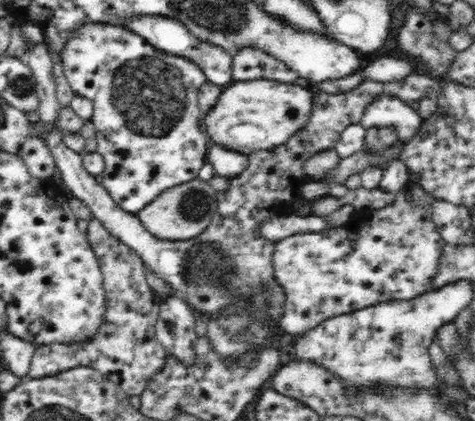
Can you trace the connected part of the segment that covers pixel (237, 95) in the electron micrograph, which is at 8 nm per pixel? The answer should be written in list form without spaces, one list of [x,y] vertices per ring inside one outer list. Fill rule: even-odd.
[[[276,80],[232,82],[232,86],[224,88],[217,103],[201,119],[201,123],[212,144],[220,144],[245,155],[273,149],[286,143],[306,126],[313,111],[313,96],[308,88]]]

